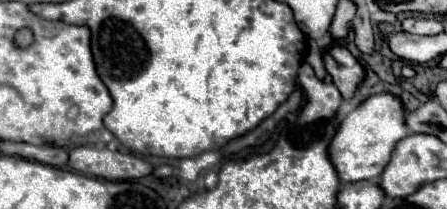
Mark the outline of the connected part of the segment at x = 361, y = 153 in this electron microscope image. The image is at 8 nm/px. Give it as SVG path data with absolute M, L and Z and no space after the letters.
M378 93L368 97L360 103L336 129L334 139L328 145L328 157L340 177L342 183L356 183L356 181L378 181L382 169L390 161L390 153L394 145L406 137L404 125L404 107L400 99L390 93Z

